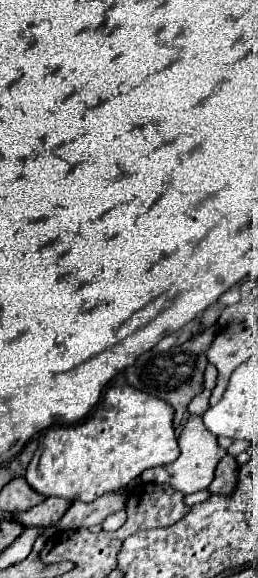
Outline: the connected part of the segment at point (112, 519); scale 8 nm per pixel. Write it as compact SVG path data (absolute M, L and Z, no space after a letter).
M122 510L108 516L102 523L102 528L105 531L111 531L112 529L117 530L126 521L126 511Z

